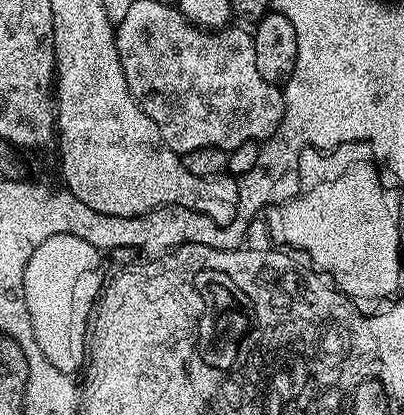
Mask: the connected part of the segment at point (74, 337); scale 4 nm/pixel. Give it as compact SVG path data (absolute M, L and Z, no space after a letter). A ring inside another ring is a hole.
M51 235L35 247L23 271L21 295L27 303L27 313L39 351L43 351L43 355L47 355L59 371L70 375L80 374L87 361L87 334L107 281L101 270L101 257L102 250L87 243L87 239L79 239L79 235Z

